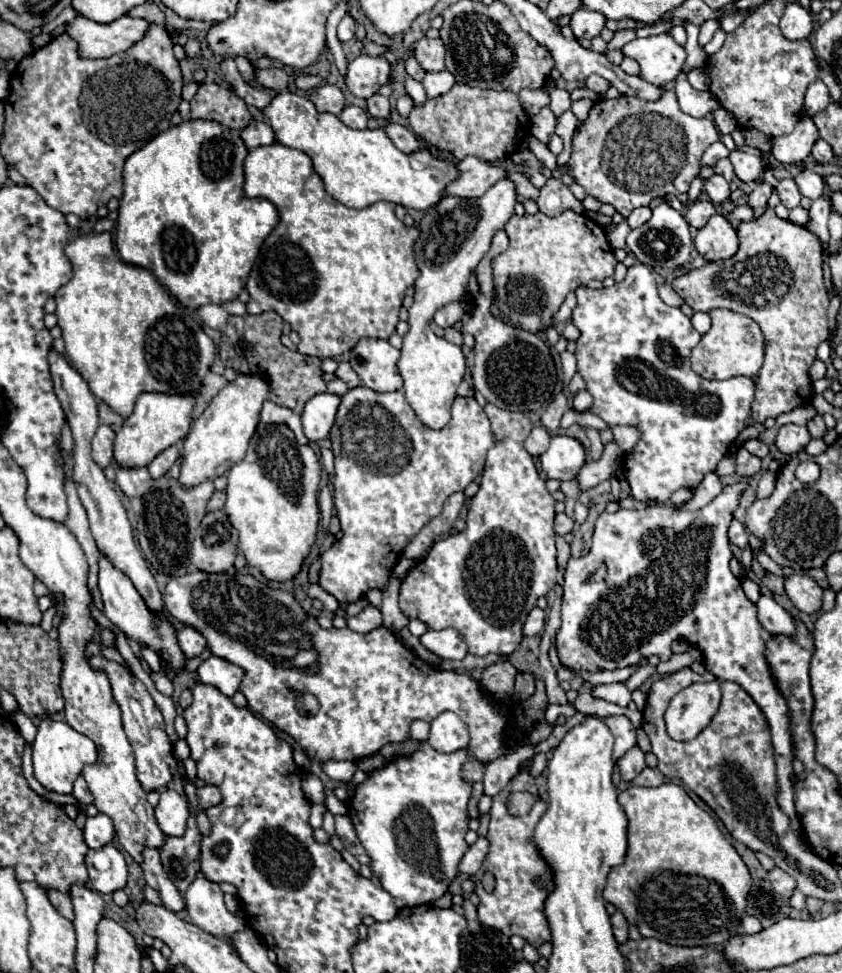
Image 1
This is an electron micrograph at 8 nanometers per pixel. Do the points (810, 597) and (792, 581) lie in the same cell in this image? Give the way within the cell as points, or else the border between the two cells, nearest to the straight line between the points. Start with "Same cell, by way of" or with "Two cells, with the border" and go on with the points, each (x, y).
Same cell, by way of (806, 597)

